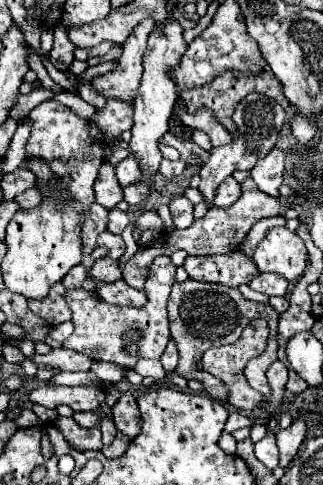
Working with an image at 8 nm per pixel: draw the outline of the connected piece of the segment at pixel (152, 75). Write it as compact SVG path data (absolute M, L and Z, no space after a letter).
M174 18L172 22L166 22L164 26L156 26L148 38L148 50L144 54L144 74L140 82L140 94L134 102L134 126L132 126L132 138L128 142L128 148L132 150L138 166L140 166L140 180L124 188L124 200L130 206L142 204L148 194L154 180L154 174L158 172L158 166L162 164L162 152L158 148L160 138L168 132L168 118L172 114L174 102L178 98L176 82L170 78L170 72L180 64L180 56L186 52L186 42L182 38L182 26Z

